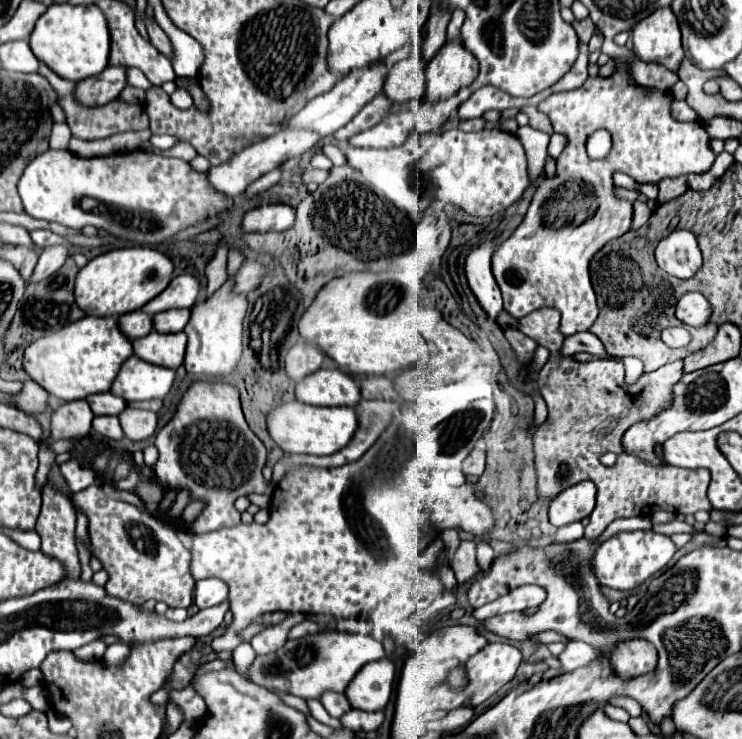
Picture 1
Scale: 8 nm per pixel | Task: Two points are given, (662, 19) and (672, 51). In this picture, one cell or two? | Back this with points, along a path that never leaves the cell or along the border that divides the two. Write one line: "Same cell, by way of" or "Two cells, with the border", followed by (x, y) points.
Same cell, by way of (671, 35)

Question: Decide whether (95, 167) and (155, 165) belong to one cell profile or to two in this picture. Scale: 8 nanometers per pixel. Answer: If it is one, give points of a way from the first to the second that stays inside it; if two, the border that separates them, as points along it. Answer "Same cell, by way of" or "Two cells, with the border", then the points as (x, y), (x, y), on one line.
Same cell, by way of (125, 164)

